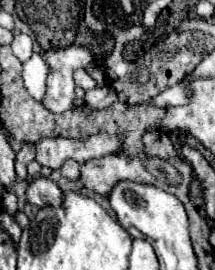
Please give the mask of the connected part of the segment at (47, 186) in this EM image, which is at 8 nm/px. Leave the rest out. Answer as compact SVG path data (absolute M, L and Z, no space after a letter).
M48 177L30 179L28 189L26 189L28 203L32 203L36 207L44 207L44 205L58 207L60 205L60 195L62 195L60 187L54 181L50 181Z

